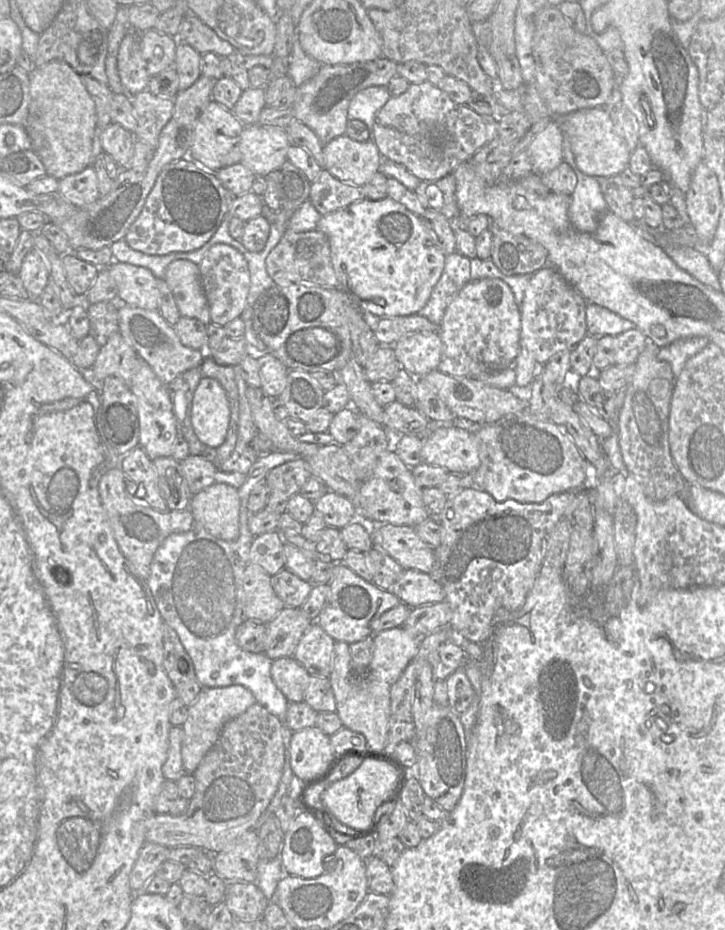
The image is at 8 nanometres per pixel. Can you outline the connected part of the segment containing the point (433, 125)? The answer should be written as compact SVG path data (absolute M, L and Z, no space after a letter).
M425 81L421 84L410 84L404 93L391 97L378 111L372 128L372 141L382 159L405 166L420 181L434 181L451 175L460 164L468 162L495 136L497 126L497 117L482 116L467 105L456 104L438 86Z

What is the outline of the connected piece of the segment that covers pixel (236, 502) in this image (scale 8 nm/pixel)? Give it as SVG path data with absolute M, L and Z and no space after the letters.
M216 482L192 495L188 510L193 514L194 528L224 541L238 537L240 499L233 486Z

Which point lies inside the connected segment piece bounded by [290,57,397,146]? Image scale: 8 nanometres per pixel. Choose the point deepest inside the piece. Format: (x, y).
(321, 103)

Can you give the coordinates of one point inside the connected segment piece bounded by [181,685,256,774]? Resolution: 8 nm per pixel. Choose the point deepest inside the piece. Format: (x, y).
(214, 707)

